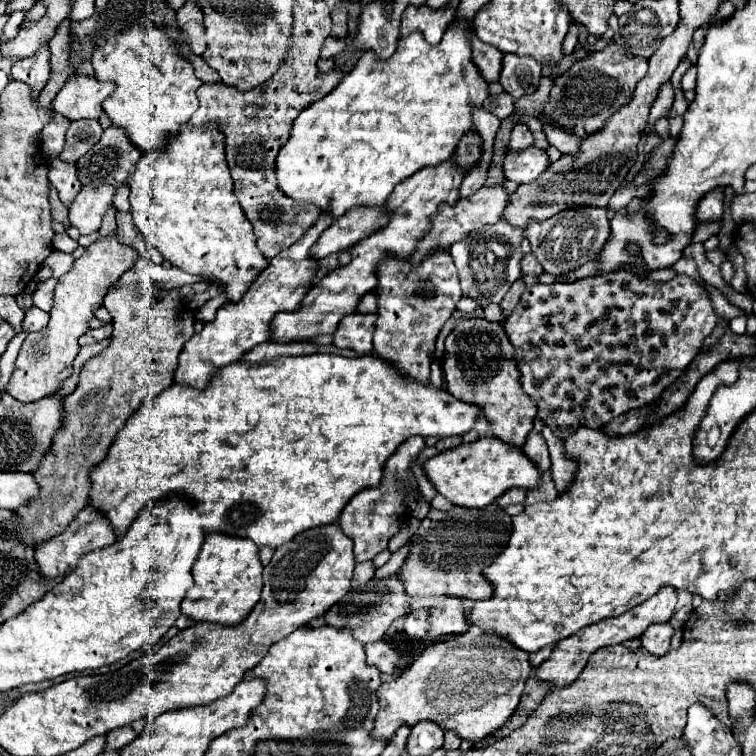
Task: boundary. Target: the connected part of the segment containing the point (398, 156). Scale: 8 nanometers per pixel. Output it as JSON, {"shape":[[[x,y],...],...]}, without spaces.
{"shape":[[[452,23],[438,45],[426,43],[420,31],[414,31],[400,39],[396,53],[386,61],[366,51],[332,93],[294,119],[290,139],[276,157],[278,189],[296,201],[316,205],[322,213],[330,211],[332,219],[338,219],[352,207],[382,207],[400,181],[418,169],[450,159],[460,137],[472,127],[474,105],[482,105],[488,97],[488,85],[470,59],[472,27],[462,25]]]}

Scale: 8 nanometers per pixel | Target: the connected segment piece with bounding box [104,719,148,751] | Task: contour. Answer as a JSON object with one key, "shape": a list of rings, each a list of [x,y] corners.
{"shape":[[[140,719],[140,721],[134,721],[132,725],[118,727],[118,729],[110,731],[106,735],[106,747],[104,747],[104,751],[118,751],[118,749],[122,749],[130,741],[134,741],[144,731],[146,725],[148,725],[148,721],[146,719]]]}

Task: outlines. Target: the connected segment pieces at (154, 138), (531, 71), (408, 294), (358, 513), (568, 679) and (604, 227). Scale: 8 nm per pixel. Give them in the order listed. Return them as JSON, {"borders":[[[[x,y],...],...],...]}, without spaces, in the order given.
{"borders":[[[[130,27],[92,55],[92,67],[98,81],[112,81],[116,89],[102,103],[112,127],[126,131],[132,145],[140,151],[160,151],[168,137],[178,135],[180,125],[198,109],[196,91],[202,85],[194,69],[184,61],[176,45],[162,29]]],[[[508,53],[502,59],[502,71],[498,81],[506,93],[518,99],[538,89],[540,75],[542,75],[542,65],[534,57],[518,57]]],[[[436,251],[420,265],[412,267],[408,259],[386,257],[378,267],[378,321],[374,331],[374,351],[390,363],[398,363],[398,371],[428,383],[434,359],[434,343],[442,325],[452,317],[462,297],[460,281],[450,253]]],[[[414,437],[406,441],[406,451],[396,451],[386,461],[386,471],[382,477],[382,483],[378,487],[368,487],[366,491],[360,491],[350,499],[350,503],[344,507],[338,523],[342,525],[344,533],[354,541],[354,557],[356,561],[372,561],[380,551],[388,547],[388,541],[400,531],[400,525],[408,517],[408,507],[402,503],[404,485],[416,485],[416,479],[410,471],[410,463],[416,459],[416,455],[424,449],[424,439]]],[[[664,587],[660,589],[654,597],[650,597],[648,601],[644,601],[642,605],[634,607],[632,611],[616,617],[616,619],[604,619],[598,625],[592,627],[584,627],[582,631],[574,633],[572,637],[566,637],[564,641],[558,641],[552,655],[540,665],[536,667],[536,679],[540,683],[550,683],[552,689],[560,689],[560,687],[568,687],[576,675],[584,669],[588,657],[608,645],[618,645],[624,643],[628,639],[638,639],[642,637],[642,633],[652,625],[652,623],[666,623],[672,615],[674,615],[674,607],[676,607],[676,591],[672,587]]],[[[604,207],[566,209],[546,221],[540,223],[534,221],[526,229],[526,237],[530,241],[534,257],[540,261],[544,271],[552,275],[562,275],[588,261],[594,261],[602,245],[608,241],[608,235],[610,235],[610,221],[606,217]]]]}

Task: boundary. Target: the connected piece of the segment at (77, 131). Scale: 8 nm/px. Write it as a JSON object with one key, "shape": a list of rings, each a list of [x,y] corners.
{"shape":[[[72,121],[66,131],[66,145],[60,153],[64,163],[76,163],[102,135],[98,121]]]}

